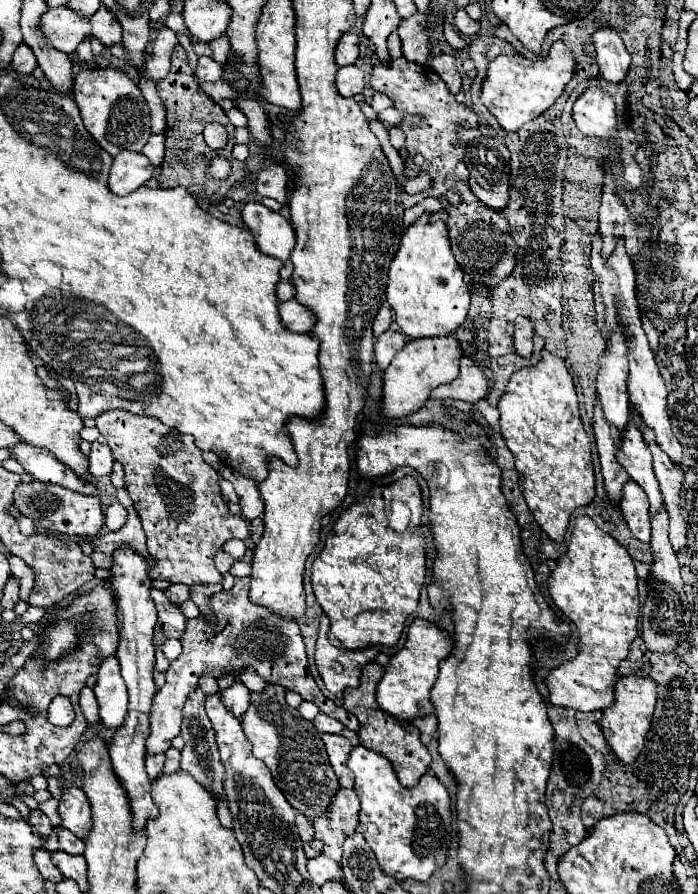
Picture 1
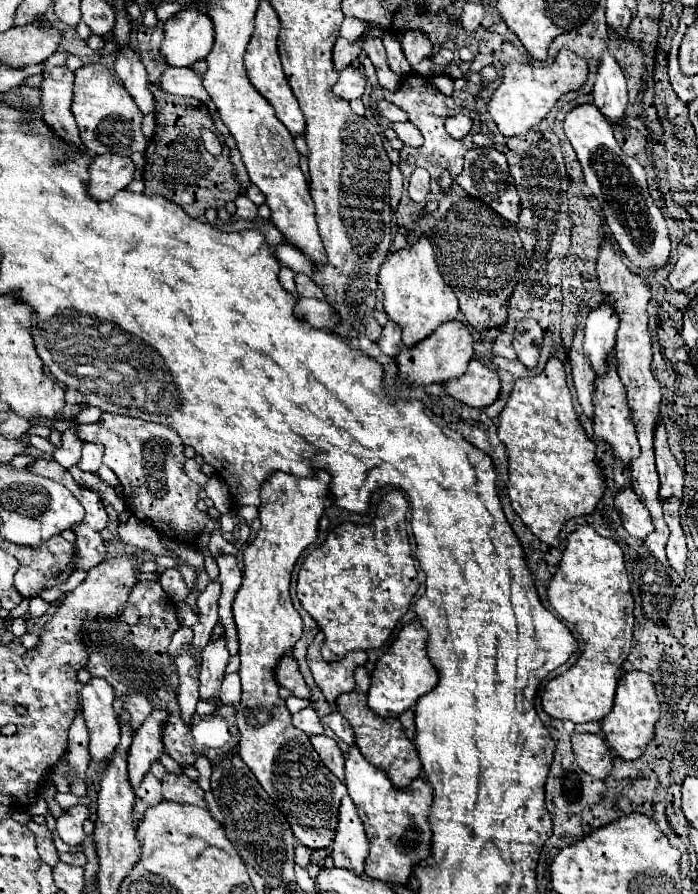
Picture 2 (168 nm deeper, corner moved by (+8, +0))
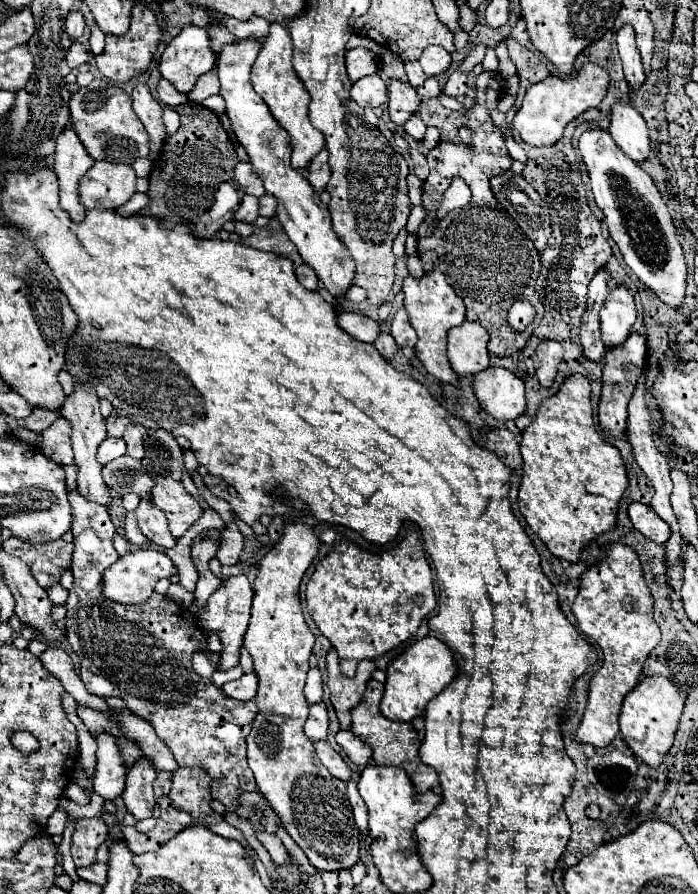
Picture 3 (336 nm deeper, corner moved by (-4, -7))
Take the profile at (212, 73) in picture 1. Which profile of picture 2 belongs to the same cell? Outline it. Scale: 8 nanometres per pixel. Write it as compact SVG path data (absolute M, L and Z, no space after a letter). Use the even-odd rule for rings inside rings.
M169 68L163 72L161 88L171 94L191 96L201 102L209 100L207 90L203 88L203 76L193 68Z

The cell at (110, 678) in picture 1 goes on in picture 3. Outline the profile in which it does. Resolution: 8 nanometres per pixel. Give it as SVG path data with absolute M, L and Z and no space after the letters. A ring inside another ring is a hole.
M107 733L99 735L97 747L97 773L93 781L93 791L97 791L105 801L115 801L125 789L127 769L119 759L119 747L115 743L115 737L107 737Z

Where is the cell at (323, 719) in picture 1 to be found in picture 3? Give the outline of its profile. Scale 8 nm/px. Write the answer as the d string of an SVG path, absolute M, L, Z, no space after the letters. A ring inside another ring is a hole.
M323 701L309 707L309 717L305 721L305 735L311 741L327 739L327 707Z

